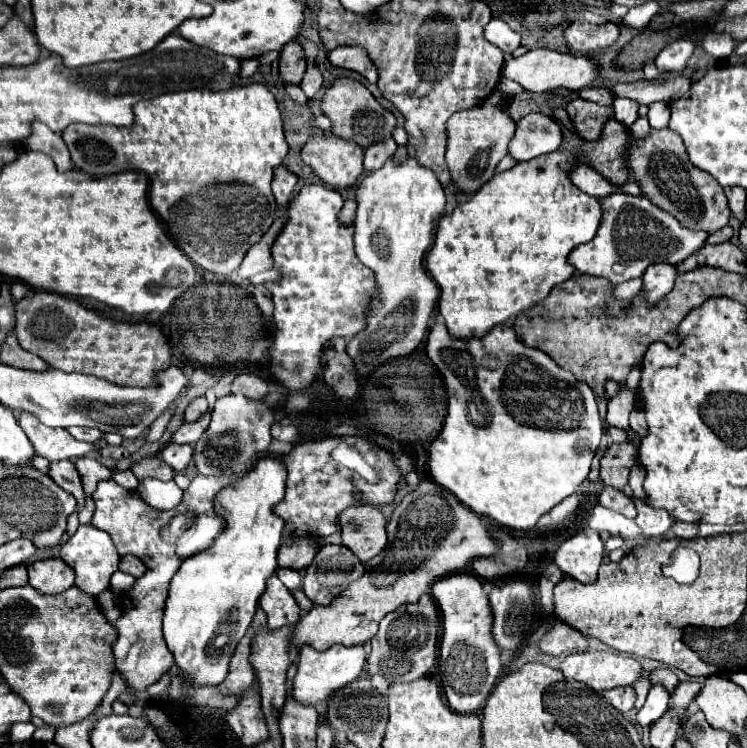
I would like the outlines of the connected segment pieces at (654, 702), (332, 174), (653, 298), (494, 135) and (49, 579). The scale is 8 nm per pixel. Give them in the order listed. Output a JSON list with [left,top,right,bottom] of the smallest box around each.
[[637,683,671,727],[301,135,363,187],[643,263,677,303],[445,91,515,195],[27,557,73,595]]

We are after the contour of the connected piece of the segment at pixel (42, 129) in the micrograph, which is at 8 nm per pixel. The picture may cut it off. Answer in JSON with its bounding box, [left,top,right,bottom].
[25,123,73,171]

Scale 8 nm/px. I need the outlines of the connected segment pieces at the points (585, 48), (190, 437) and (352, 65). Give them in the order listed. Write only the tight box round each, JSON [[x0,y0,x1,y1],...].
[[565,11,619,53],[171,415,209,445],[329,45,377,83]]

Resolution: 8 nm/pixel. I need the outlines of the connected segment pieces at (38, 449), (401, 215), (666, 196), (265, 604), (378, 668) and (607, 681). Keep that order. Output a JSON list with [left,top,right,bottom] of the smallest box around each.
[[19,413,95,461],[347,157,445,377],[629,129,731,233],[259,575,301,629],[365,593,441,683],[561,651,643,691]]

